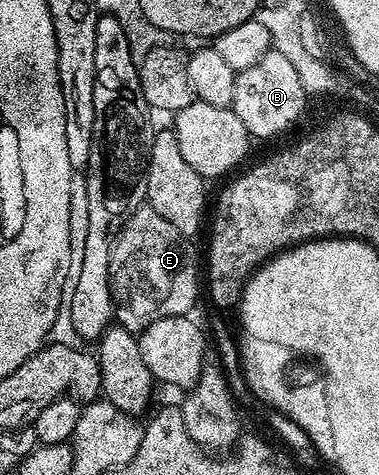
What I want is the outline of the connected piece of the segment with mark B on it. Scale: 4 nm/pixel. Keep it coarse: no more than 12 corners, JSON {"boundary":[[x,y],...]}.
{"boundary":[[286,51],[235,74],[230,109],[271,140],[302,118],[308,92]]}

